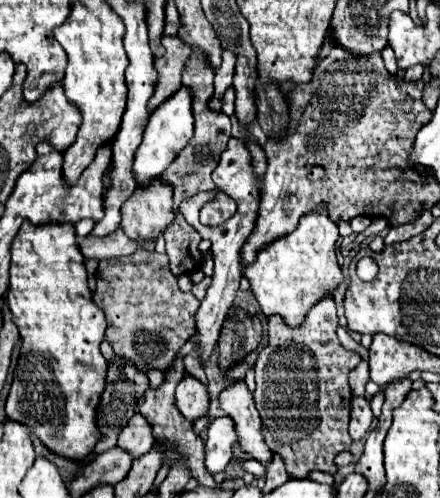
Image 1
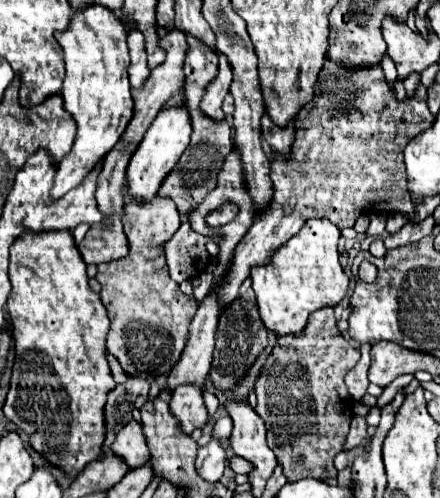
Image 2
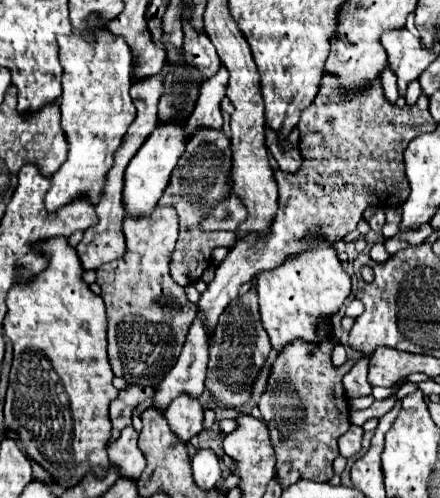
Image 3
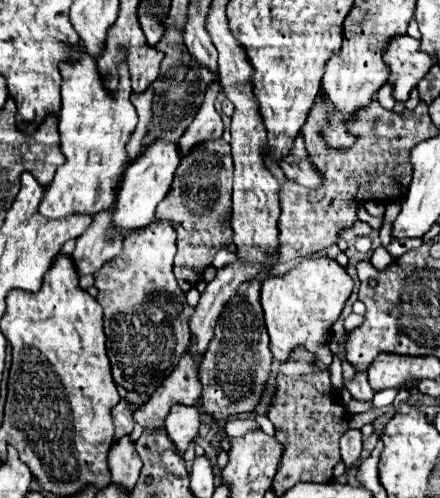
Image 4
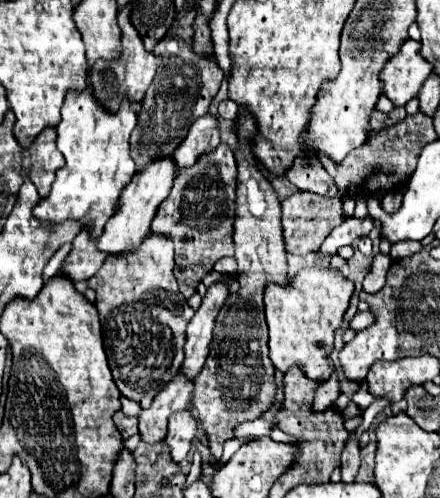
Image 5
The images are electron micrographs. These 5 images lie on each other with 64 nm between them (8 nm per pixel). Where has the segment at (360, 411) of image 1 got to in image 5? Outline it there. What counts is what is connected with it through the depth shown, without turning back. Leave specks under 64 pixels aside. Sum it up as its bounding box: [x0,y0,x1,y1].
[340,438,360,482]

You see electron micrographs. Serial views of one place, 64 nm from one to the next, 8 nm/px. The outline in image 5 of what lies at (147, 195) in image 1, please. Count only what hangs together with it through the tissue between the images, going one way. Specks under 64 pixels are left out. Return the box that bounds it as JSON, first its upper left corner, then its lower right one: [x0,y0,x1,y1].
[88,234,194,408]

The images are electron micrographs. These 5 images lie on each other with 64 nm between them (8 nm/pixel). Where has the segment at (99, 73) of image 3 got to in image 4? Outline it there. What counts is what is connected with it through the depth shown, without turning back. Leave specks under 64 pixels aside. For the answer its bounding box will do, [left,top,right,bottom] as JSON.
[40,46,138,218]

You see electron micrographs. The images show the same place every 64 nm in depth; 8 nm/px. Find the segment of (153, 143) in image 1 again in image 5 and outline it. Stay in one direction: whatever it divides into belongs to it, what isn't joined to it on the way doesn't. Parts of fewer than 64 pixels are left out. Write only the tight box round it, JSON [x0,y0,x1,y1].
[96,158,176,256]

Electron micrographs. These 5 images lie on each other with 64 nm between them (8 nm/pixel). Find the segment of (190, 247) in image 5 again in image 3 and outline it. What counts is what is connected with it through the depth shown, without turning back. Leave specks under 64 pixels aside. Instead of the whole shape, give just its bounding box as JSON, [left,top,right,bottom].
[160,128,234,286]

